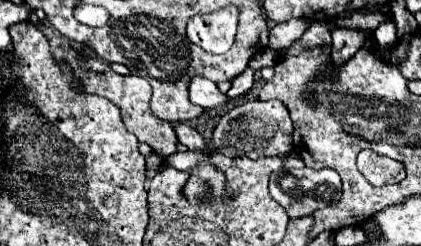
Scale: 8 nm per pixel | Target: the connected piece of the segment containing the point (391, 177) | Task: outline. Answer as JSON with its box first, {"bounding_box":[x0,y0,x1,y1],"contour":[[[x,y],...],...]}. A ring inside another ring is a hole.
{"bounding_box":[356,150,404,186],"contour":[[[362,150],[358,154],[356,162],[358,162],[358,170],[374,186],[398,184],[404,178],[404,166],[400,162],[396,162],[392,158],[386,158],[386,156],[380,156],[372,150]]]}

